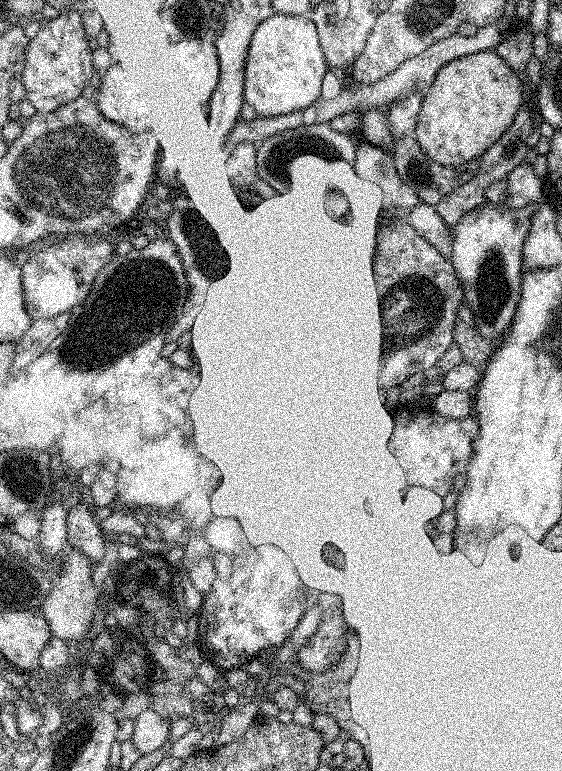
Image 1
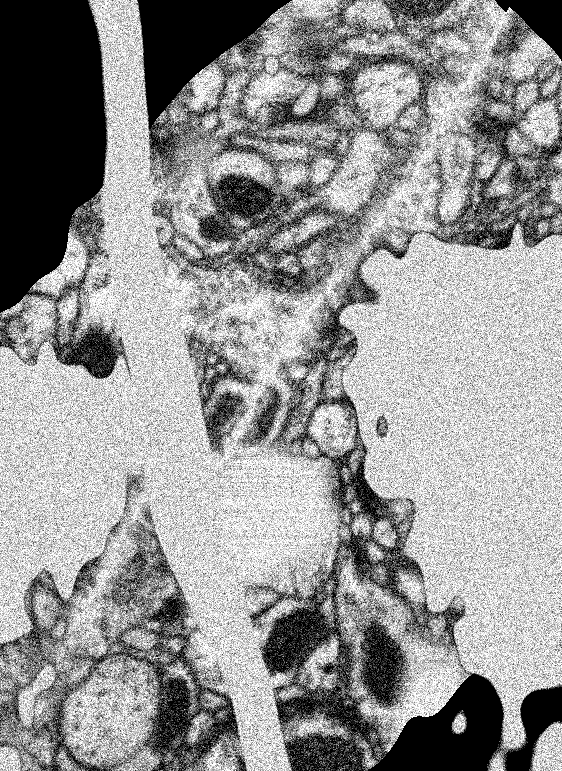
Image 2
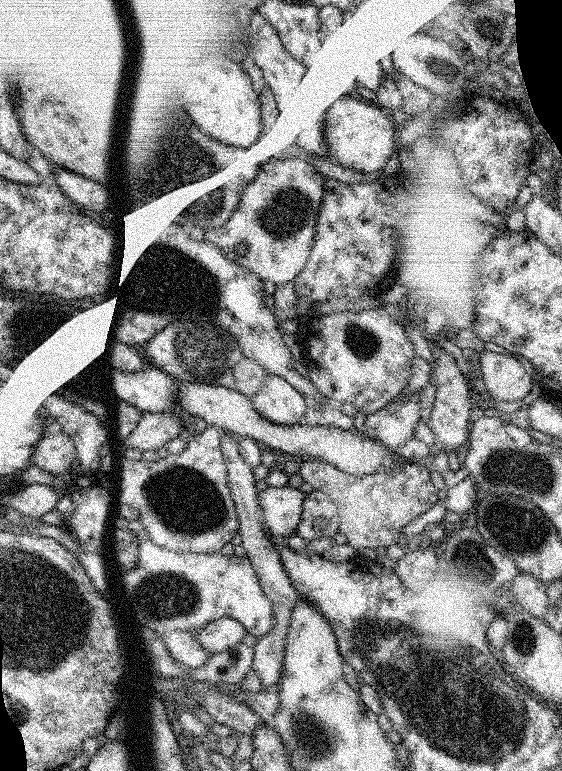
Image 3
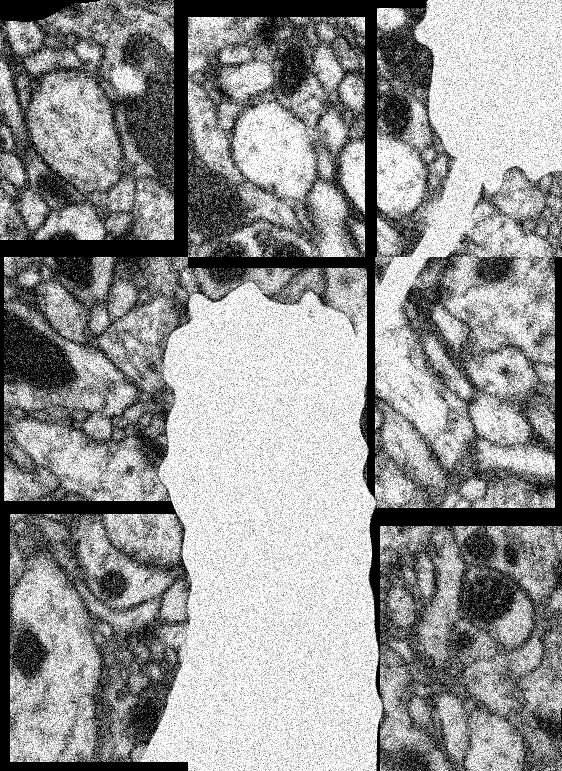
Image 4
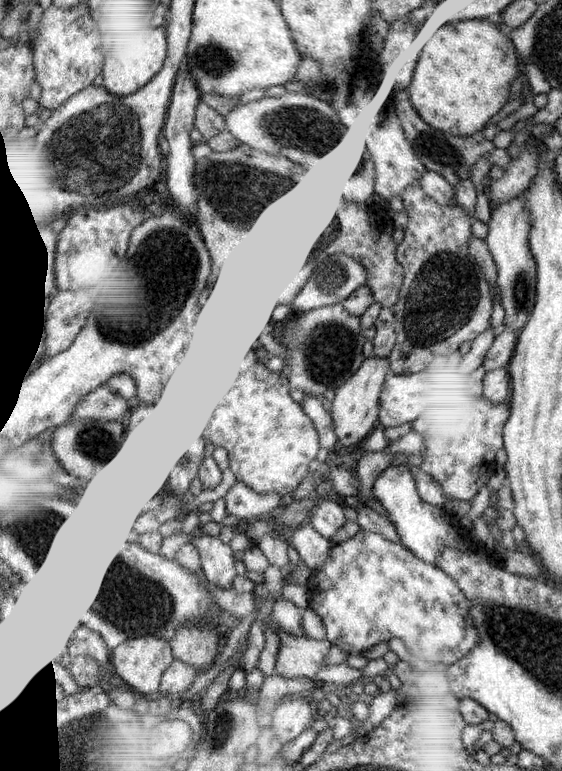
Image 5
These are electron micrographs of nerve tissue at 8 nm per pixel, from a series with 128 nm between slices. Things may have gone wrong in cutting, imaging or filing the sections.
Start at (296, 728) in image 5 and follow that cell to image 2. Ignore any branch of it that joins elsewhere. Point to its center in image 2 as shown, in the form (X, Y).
(541, 123)

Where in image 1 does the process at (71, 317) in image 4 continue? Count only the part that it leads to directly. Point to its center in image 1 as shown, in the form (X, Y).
(544, 248)

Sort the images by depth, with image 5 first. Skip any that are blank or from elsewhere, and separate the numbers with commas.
5, 1, 2, 4, 3

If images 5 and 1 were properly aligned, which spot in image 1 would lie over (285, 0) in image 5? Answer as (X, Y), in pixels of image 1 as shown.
(320, 31)

